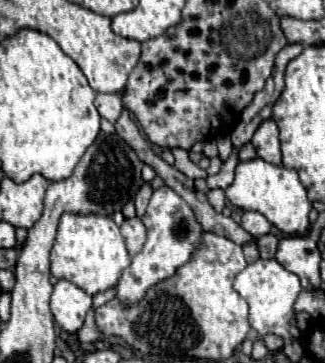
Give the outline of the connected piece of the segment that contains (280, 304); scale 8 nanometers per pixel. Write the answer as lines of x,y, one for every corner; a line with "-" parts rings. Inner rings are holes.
259,258
253,264
247,264
235,278
235,290
247,300
249,304
249,324
261,334
277,334
285,340
293,340
299,336
299,330
293,328
289,322
293,320
293,304
301,292
299,276
285,270
275,258
263,260

